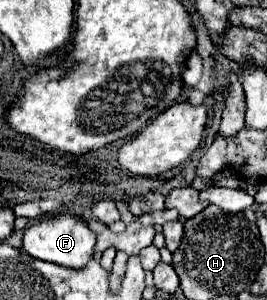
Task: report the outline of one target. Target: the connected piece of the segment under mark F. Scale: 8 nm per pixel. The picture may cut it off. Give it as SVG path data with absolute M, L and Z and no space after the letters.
M71 212L55 214L53 218L43 218L29 226L23 234L23 250L39 260L53 262L65 268L83 268L93 258L93 246L95 246L95 234L89 230L87 222Z

